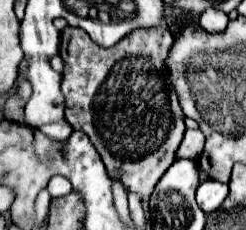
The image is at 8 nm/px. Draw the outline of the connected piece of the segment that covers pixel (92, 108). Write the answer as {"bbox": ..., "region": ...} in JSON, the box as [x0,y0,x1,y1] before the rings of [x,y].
{"bbox":[59,24,185,202],"region":[[[167,24],[133,30],[113,48],[93,44],[85,30],[73,26],[67,26],[61,32],[59,54],[65,60],[65,66],[69,68],[63,72],[61,84],[61,90],[65,94],[65,120],[71,124],[73,130],[81,130],[91,138],[95,150],[101,154],[101,160],[105,162],[105,168],[113,176],[113,180],[119,180],[127,192],[137,194],[143,202],[151,196],[163,172],[175,162],[175,152],[185,132],[183,124],[185,116],[181,112],[175,88],[169,82],[165,66],[171,44],[173,34]]]}

